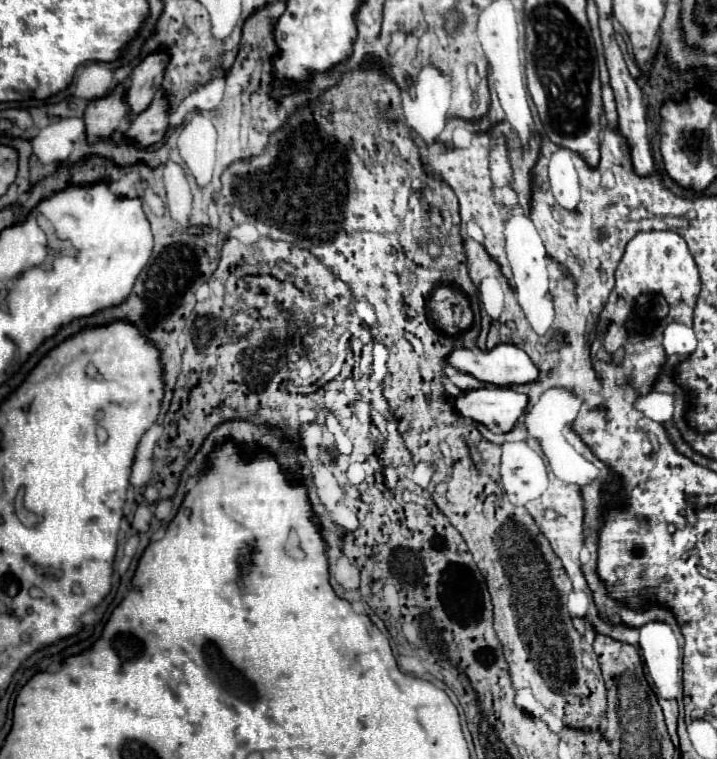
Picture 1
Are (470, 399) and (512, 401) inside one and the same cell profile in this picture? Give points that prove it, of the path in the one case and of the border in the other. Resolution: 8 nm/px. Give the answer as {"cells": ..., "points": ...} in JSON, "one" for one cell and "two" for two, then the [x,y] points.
{"cells":"one","points":[[491,398]]}

